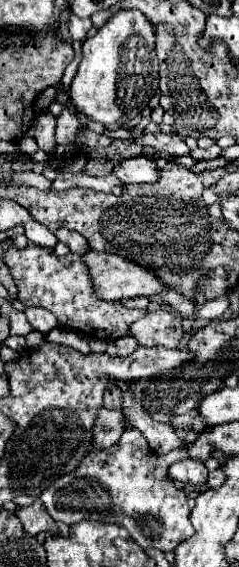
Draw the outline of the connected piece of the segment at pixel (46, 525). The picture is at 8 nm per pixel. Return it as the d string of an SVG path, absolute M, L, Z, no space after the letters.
M35 499L35 503L33 503L31 507L21 507L21 509L17 511L17 517L21 519L25 533L29 533L29 535L33 535L33 537L35 537L37 533L43 533L43 531L57 535L57 525L55 525L55 521L45 513L45 509L41 509L41 499Z

